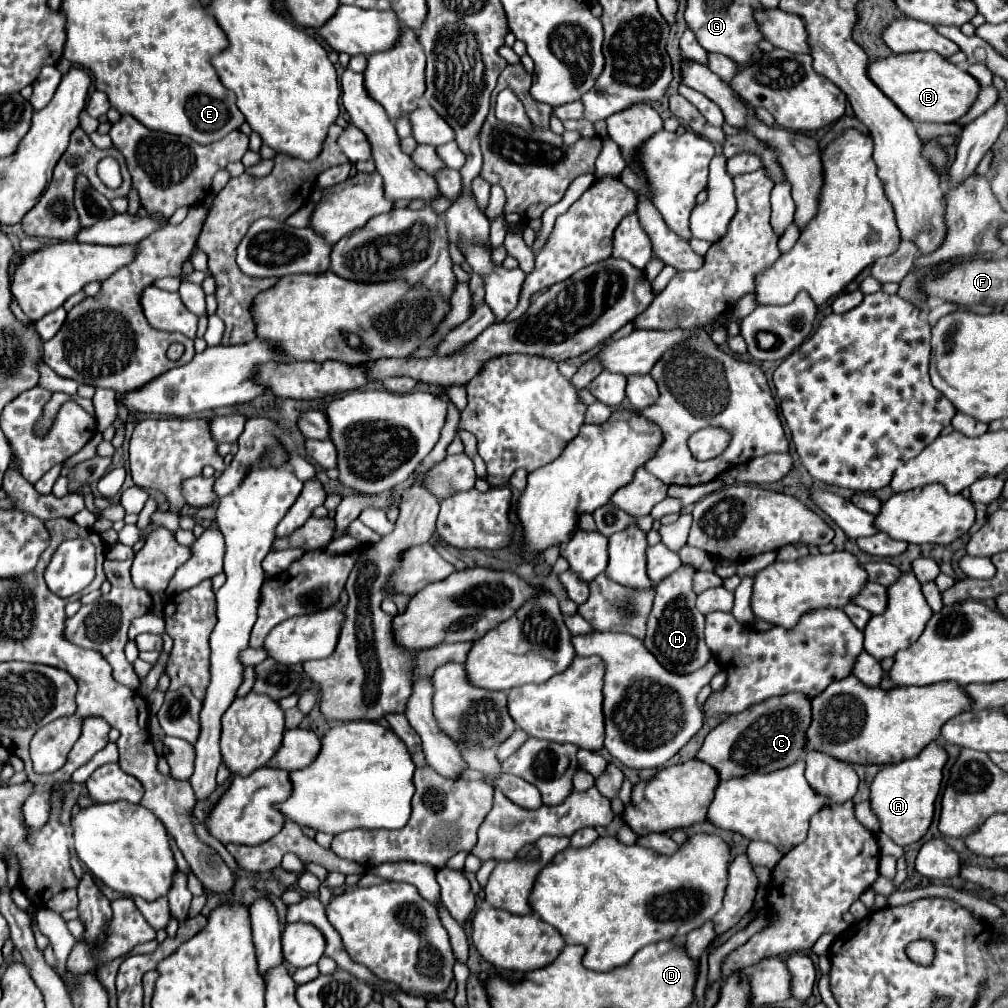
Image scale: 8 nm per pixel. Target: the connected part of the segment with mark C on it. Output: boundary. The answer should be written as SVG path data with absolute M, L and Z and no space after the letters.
M802 693L772 697L764 703L748 707L744 713L732 715L712 729L700 751L698 761L716 769L720 779L742 777L746 773L772 773L796 763L804 753L804 731L810 725L810 699Z

